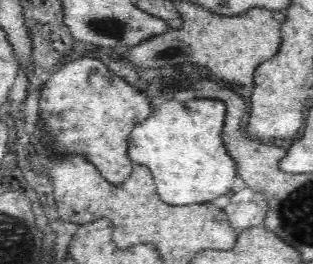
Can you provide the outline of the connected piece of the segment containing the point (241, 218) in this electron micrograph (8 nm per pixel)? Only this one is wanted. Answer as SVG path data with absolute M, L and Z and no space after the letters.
M247 186L231 197L231 203L224 213L227 213L233 229L239 229L240 232L264 224L268 203L261 192L253 191Z

